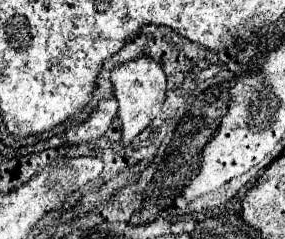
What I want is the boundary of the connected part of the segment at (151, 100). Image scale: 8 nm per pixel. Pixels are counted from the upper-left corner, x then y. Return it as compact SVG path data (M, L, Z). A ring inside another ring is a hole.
M135 59L113 69L113 89L119 101L117 119L123 123L121 145L127 147L161 113L161 105L165 101L165 75L157 63L151 63L151 59Z

